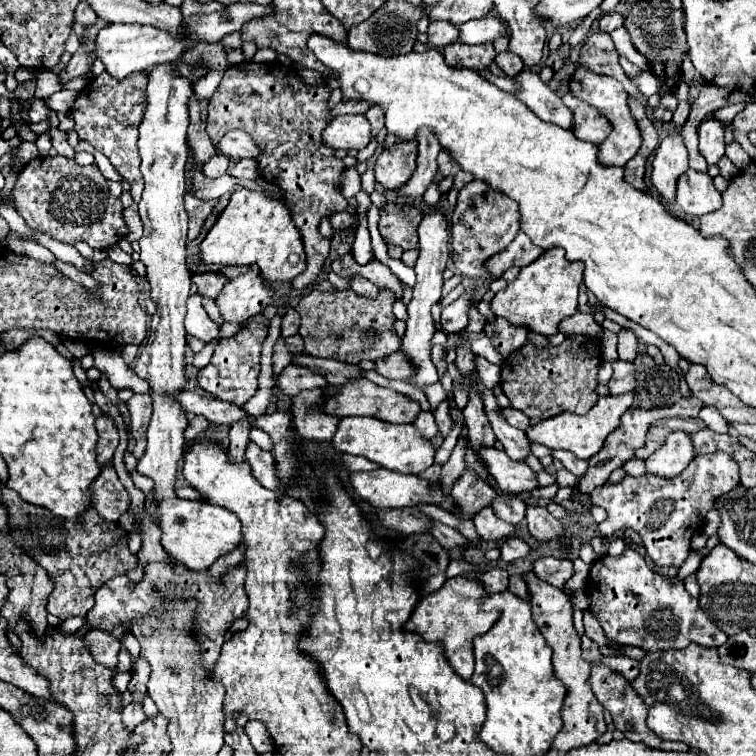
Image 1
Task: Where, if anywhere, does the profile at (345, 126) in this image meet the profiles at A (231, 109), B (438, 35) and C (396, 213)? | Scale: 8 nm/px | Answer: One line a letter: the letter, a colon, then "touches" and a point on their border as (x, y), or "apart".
A: touches (323, 140)
B: apart
C: apart

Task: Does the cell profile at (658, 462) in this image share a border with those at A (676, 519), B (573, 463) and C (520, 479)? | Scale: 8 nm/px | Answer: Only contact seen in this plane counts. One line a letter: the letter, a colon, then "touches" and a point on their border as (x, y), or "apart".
A: touches (674, 475)
B: apart
C: apart

